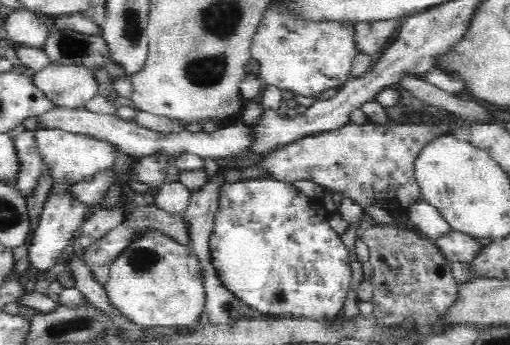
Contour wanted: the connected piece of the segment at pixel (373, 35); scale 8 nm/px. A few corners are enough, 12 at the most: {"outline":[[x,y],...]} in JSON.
{"outline":[[406,16],[356,23],[357,48],[374,54]]}

